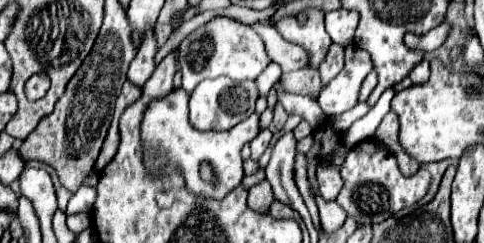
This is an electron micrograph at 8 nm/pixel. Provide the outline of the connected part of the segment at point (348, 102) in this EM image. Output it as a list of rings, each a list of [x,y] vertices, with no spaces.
[[[348,45],[346,49],[346,65],[344,69],[320,91],[318,103],[326,115],[336,115],[352,109],[358,101],[358,91],[364,77],[372,71],[370,55],[356,45]]]

